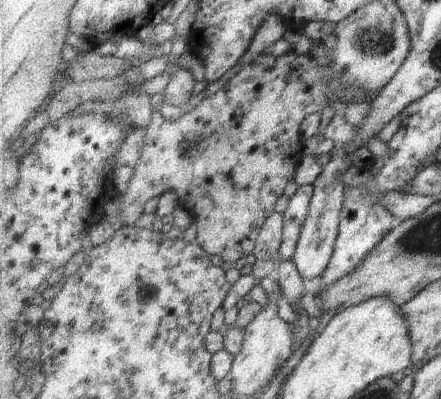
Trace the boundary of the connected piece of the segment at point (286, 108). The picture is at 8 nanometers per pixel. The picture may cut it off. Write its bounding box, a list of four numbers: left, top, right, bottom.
[122,51,379,263]

